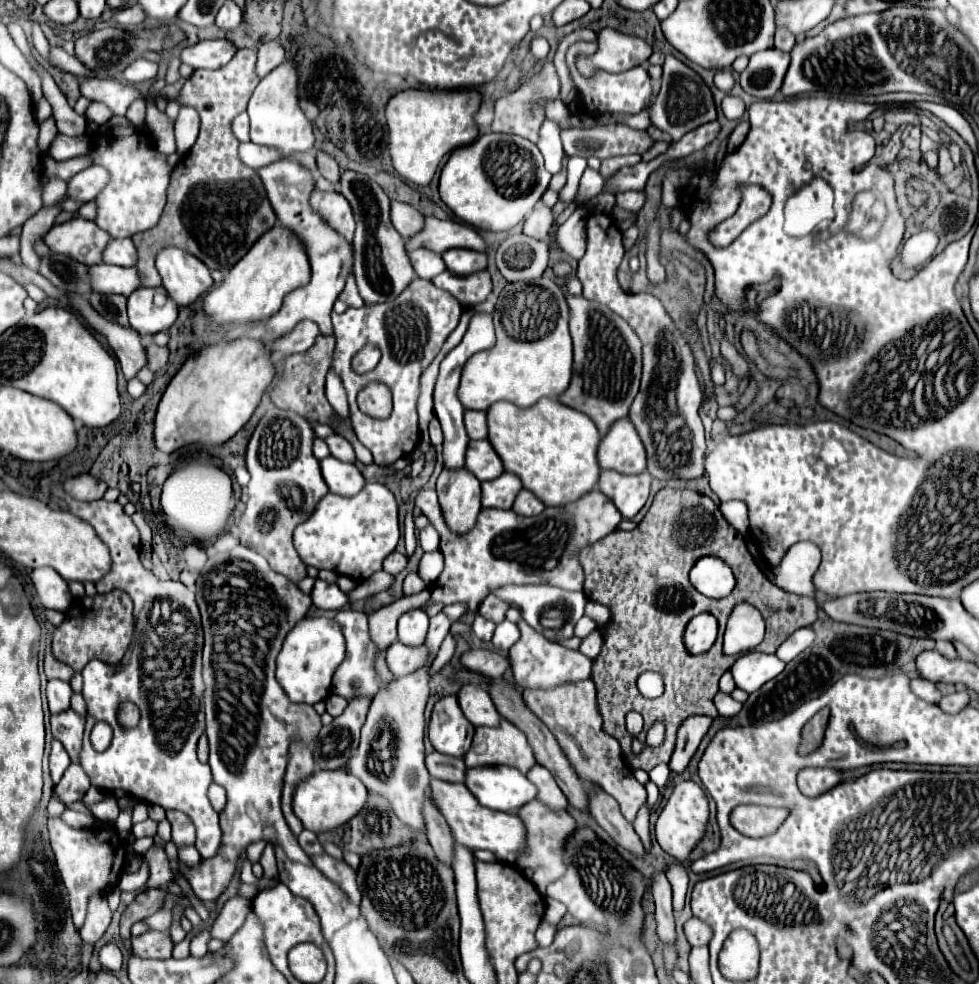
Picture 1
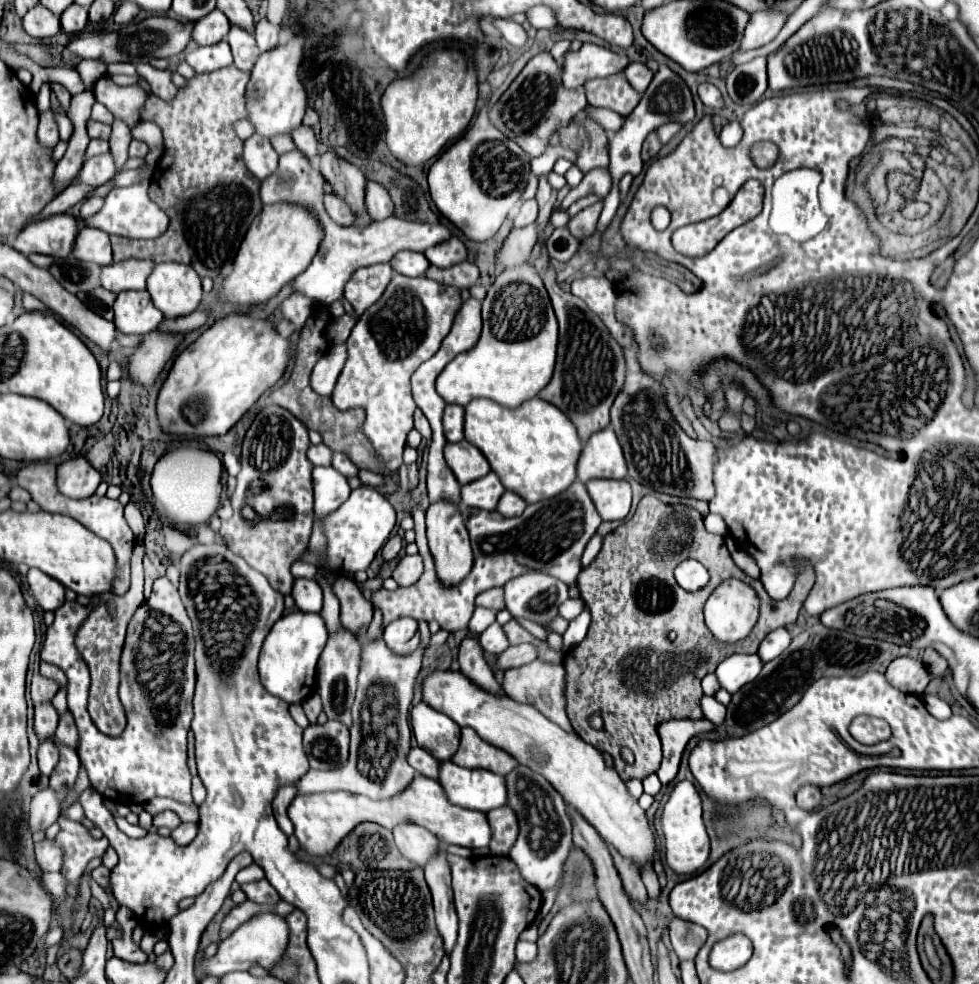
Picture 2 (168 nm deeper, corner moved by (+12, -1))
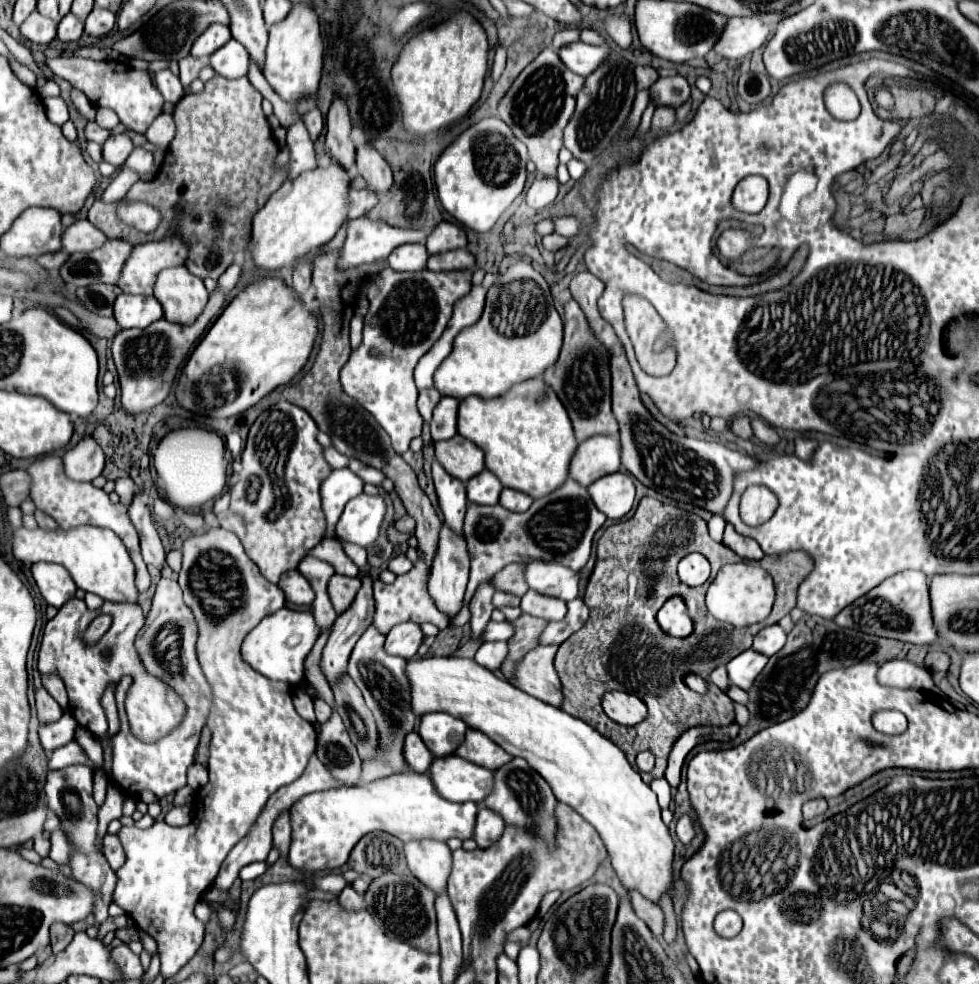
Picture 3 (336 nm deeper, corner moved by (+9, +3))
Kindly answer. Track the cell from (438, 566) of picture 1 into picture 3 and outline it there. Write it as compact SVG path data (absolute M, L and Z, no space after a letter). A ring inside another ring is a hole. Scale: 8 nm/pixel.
M397 555L397 557L391 559L391 563L389 563L389 569L391 569L395 575L407 573L411 567L413 567L413 563L407 559L407 555Z

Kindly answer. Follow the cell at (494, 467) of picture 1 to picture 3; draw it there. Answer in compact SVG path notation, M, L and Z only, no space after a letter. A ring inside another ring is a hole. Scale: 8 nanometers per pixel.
M455 435L453 439L447 441L437 441L435 457L449 475L461 479L463 483L485 469L483 451L461 435Z

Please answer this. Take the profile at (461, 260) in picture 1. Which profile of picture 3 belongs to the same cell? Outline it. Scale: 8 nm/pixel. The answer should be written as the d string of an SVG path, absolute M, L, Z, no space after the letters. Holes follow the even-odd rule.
M441 221L433 229L433 233L429 235L425 247L431 255L447 253L447 251L453 251L453 249L463 249L463 247L467 247L467 235L461 227L447 223L447 221Z

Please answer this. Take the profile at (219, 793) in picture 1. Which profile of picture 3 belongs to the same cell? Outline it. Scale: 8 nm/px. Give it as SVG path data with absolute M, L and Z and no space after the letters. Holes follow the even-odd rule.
M195 763L191 769L189 769L189 775L187 775L187 785L193 789L193 791L199 791L201 787L207 785L207 767Z

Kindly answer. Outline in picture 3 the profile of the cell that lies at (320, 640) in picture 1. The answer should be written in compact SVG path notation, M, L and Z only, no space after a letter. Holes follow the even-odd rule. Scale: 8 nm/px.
M283 607L277 613L265 617L259 623L259 627L255 627L245 637L241 653L243 653L243 659L263 677L297 687L303 681L305 657L309 655L317 637L319 637L319 625L315 623L315 617L311 611L291 611Z

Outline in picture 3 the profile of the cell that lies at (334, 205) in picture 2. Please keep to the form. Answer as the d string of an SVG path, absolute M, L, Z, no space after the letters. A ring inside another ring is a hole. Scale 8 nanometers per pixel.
M349 191L349 219L357 219L361 215L367 215L377 205L377 195L369 195L363 191Z

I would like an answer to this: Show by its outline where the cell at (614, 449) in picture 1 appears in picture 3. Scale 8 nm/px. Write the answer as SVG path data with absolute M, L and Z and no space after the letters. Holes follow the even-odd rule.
M593 435L577 447L571 459L569 475L571 479L587 487L597 477L605 477L609 473L619 471L619 467L621 467L619 439L613 435Z

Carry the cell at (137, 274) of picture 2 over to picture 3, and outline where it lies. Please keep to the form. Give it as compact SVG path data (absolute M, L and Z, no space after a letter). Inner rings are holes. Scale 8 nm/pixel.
M163 239L161 243L145 243L133 247L129 259L125 261L117 287L123 293L151 295L157 273L165 267L175 267L185 263L185 245L177 239Z

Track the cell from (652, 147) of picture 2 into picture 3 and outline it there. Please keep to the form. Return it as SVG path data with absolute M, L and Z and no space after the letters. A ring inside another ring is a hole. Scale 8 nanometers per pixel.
M661 107L661 109L657 109L655 115L653 115L651 129L653 129L653 131L665 131L665 129L669 129L673 123L675 123L675 109L671 109L671 107L665 109L665 107Z

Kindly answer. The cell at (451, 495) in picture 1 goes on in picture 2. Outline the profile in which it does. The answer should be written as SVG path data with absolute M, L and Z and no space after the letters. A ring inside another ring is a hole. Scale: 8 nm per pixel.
M448 501L430 505L426 511L426 527L428 527L428 547L434 557L438 579L442 579L444 587L458 585L470 573L470 567L472 567L472 547L470 547L468 531L462 521L460 509Z

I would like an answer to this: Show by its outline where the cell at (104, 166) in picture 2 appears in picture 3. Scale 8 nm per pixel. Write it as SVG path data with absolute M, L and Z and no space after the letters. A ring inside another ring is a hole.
M111 135L103 145L103 161L111 163L113 167L121 167L129 153L133 151L133 143L127 135Z

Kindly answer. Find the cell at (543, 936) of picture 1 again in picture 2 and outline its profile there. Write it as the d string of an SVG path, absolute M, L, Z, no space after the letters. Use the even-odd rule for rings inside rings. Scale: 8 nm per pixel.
M518 941L516 945L516 961L518 963L530 963L536 959L536 943L528 943L528 941Z

